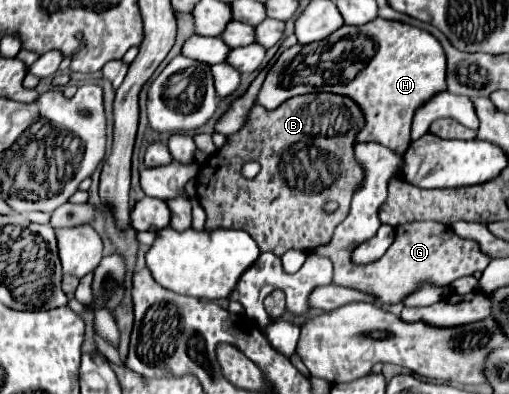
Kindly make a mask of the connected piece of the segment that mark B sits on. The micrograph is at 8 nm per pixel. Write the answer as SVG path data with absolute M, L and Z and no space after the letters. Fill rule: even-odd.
M331 92L293 96L275 110L267 110L259 104L253 106L247 124L237 134L229 136L221 150L205 160L199 176L195 178L197 200L207 212L205 230L243 230L257 242L261 252L273 252L275 256L281 256L285 250L289 250L289 246L295 250L313 250L315 246L329 242L335 226L349 214L351 190L365 180L365 170L355 158L355 138L363 126L365 116L359 104L349 96ZM251 160L261 164L261 172L253 180L245 180L241 168ZM327 202L337 202L339 208L335 212L325 212L323 206Z

